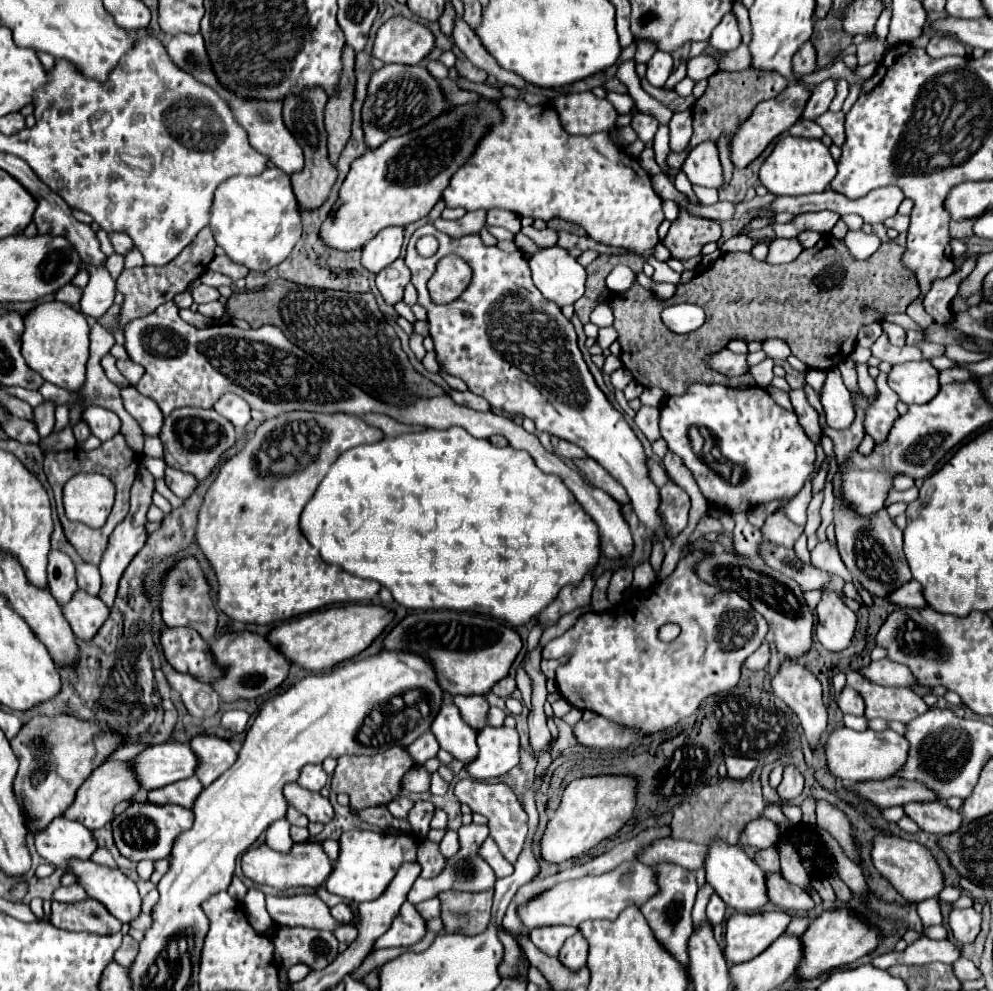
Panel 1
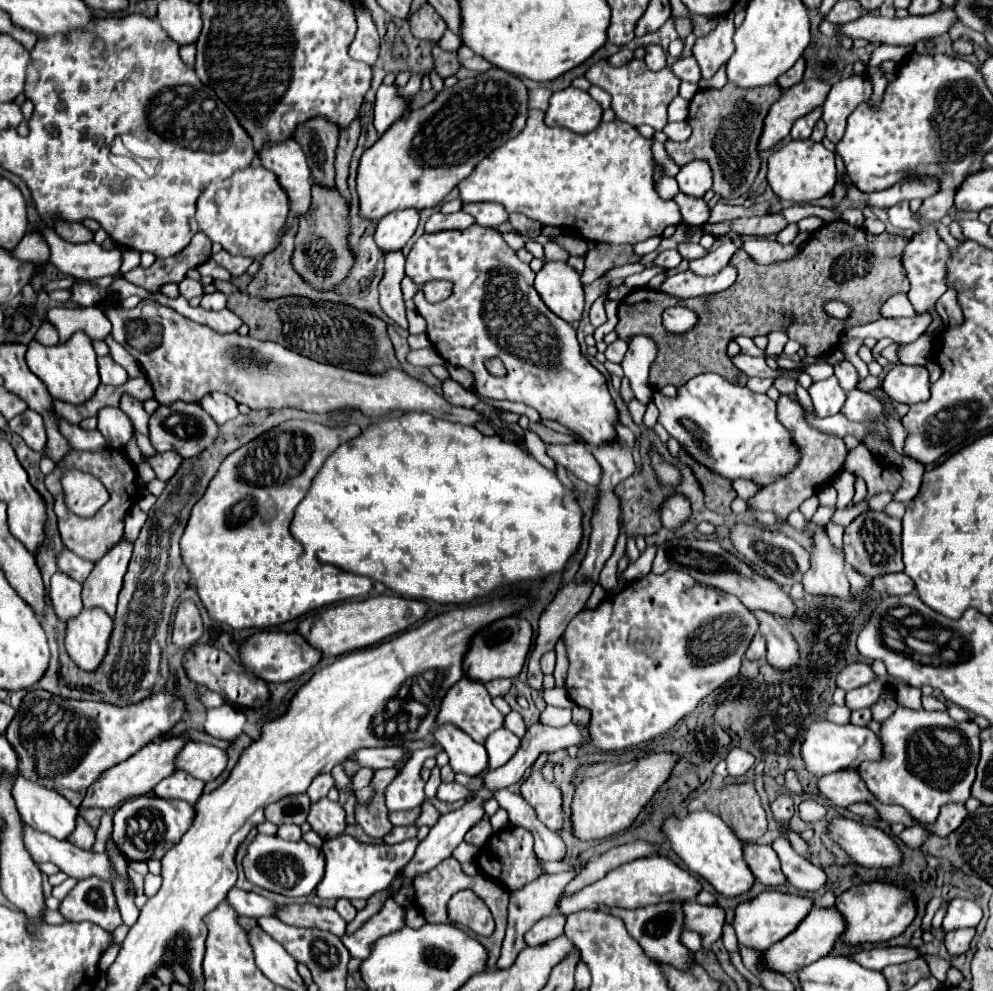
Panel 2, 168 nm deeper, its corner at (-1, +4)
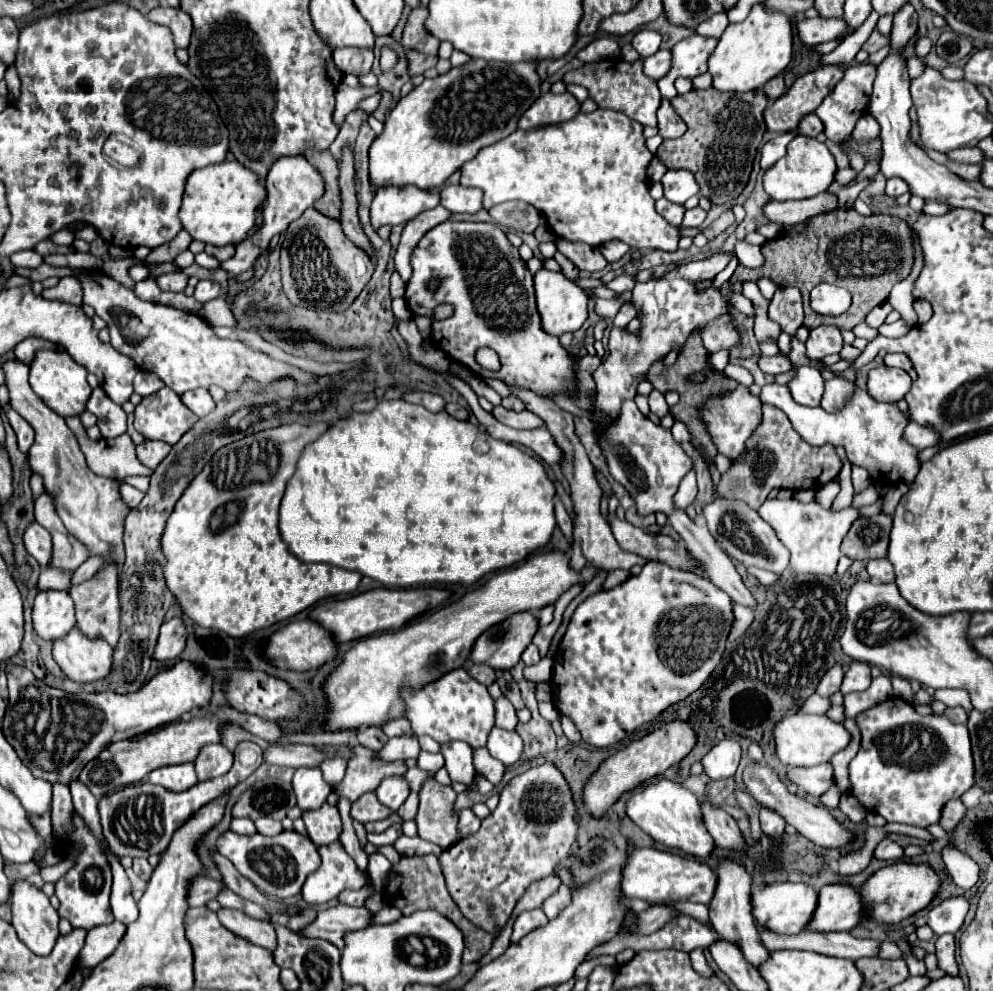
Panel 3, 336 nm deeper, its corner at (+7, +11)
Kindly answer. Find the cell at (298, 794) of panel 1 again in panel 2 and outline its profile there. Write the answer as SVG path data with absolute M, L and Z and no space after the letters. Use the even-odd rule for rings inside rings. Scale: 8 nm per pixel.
M322 798L318 804L312 804L308 814L308 824L320 838L330 840L344 832L346 828L344 816L346 814L338 802L330 802L328 798Z

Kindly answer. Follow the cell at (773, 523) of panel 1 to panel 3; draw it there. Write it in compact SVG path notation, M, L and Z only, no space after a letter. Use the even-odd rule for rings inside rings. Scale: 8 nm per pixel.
M764 405L762 425L748 439L746 453L736 459L728 473L722 475L718 485L718 495L726 499L740 499L748 503L752 509L758 509L762 501L766 501L772 489L794 489L794 487L816 487L832 481L840 473L840 459L834 451L834 445L814 447L802 437L798 437L796 429L790 425L790 419L784 411L774 405Z

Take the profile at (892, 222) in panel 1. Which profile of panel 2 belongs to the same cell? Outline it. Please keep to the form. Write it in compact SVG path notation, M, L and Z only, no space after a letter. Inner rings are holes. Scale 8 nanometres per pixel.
M906 200L894 204L894 206L888 210L888 216L890 216L892 226L896 226L896 228L900 228L900 230L916 230L916 228L918 228L918 224L912 220L912 212L910 212Z

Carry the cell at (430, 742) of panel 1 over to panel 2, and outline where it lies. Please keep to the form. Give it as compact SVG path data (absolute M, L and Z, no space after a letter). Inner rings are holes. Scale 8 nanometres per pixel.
M360 748L358 752L354 752L350 756L352 762L356 762L358 766L368 766L368 768L392 768L402 754L406 754L404 748Z

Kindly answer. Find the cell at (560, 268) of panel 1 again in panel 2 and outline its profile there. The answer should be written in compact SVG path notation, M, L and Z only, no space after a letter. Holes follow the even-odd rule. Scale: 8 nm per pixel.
M546 262L534 282L544 304L568 324L580 322L584 312L584 290L580 276L566 262Z

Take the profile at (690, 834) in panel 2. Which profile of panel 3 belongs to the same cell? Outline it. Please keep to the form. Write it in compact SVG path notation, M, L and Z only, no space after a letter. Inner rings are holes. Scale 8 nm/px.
M660 779L658 783L644 785L642 791L634 793L628 803L626 803L626 813L628 817L644 831L648 833L654 841L678 849L690 857L696 859L706 859L714 851L714 839L710 837L704 821L702 821L702 809L696 797L684 789L682 785L670 781L670 779Z

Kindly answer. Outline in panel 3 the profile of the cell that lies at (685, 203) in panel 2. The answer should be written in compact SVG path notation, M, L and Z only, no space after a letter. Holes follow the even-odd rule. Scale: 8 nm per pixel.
M662 197L662 199L656 201L656 211L658 211L668 223L672 223L672 225L676 225L676 227L680 227L680 223L682 223L682 219L684 219L684 213L686 213L684 205L674 205L672 201L666 201L666 197Z

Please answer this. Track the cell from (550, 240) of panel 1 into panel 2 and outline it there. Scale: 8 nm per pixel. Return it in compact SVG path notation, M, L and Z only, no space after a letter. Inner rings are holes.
M556 236L554 242L558 242L570 256L586 258L586 254L588 254L588 242L578 236Z

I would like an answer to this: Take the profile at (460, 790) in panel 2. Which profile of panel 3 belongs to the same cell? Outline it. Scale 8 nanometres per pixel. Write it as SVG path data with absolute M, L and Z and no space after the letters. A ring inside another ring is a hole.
M430 777L420 789L420 807L416 815L418 835L426 841L450 847L454 843L452 825L452 799L454 789L450 785L440 785Z

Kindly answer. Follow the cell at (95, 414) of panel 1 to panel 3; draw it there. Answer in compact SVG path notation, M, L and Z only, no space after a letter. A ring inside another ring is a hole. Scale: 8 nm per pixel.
M94 389L90 395L90 401L86 403L86 409L98 417L98 427L102 431L102 437L118 437L126 433L126 413L120 405L114 405L110 397L106 397L104 389Z

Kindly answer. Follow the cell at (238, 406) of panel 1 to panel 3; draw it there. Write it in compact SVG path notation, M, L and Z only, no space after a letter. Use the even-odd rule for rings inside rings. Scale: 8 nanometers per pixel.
M208 389L186 391L186 393L182 395L182 401L184 401L184 405L186 405L194 415L198 415L198 417L204 417L204 415L212 413L214 407L216 407L216 403L214 403L212 395L208 393Z

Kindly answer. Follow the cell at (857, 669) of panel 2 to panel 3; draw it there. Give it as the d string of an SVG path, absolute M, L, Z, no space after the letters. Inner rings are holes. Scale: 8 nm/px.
M834 665L826 671L826 675L820 679L818 683L818 693L822 697L830 697L832 693L836 693L842 685L842 679L844 679L844 667L842 665Z

